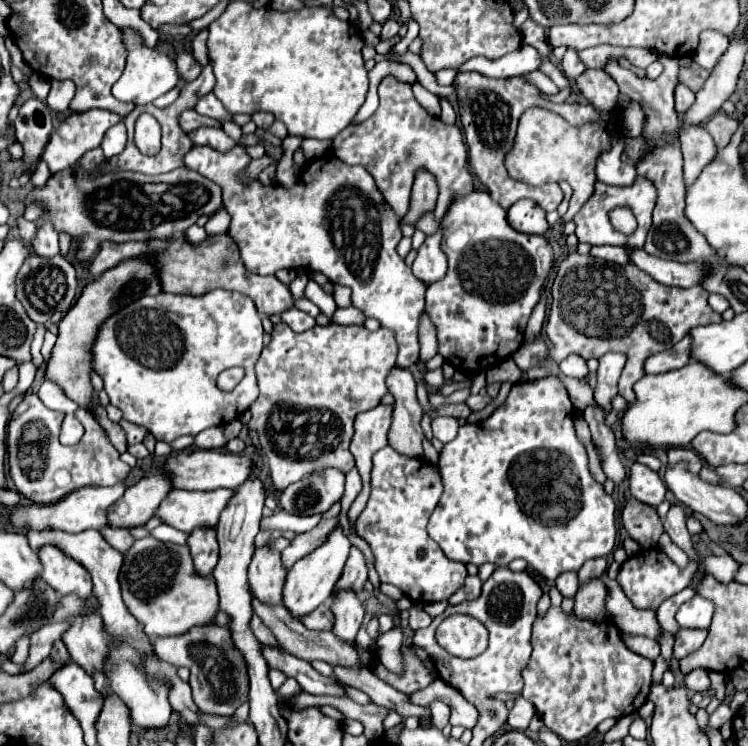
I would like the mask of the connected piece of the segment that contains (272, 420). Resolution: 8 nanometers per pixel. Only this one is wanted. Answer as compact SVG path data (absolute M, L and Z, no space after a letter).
M285 322L273 326L271 342L261 350L255 364L259 398L251 404L251 420L247 428L257 430L259 446L271 468L271 480L275 490L283 492L289 484L309 476L313 470L335 466L341 472L349 472L355 466L349 442L353 436L353 420L357 412L375 408L383 394L387 394L385 378L395 366L397 340L389 328L369 332L365 326L313 326L307 332L293 332Z

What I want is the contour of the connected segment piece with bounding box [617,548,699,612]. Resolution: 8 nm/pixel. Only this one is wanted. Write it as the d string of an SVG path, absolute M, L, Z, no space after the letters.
M653 548L641 550L639 554L627 558L617 574L617 580L635 608L647 608L655 612L663 600L667 600L669 596L677 594L679 590L687 588L693 582L697 568L699 568L697 562L689 562L685 568L679 568L661 548Z

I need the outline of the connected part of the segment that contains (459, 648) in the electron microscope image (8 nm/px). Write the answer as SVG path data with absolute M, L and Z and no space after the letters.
M455 614L437 626L435 638L441 648L459 658L479 656L487 646L487 628L467 614Z

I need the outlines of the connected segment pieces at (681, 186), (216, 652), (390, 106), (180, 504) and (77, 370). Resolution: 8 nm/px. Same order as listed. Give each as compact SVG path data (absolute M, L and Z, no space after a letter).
M679 142L671 146L661 146L653 154L645 154L637 164L637 174L653 182L657 190L657 204L653 210L653 226L645 240L645 250L653 256L675 260L675 262L697 262L709 256L715 256L715 250L705 242L705 238L693 228L693 224L685 218L685 182L683 182L683 158L679 150Z
M201 626L181 636L167 636L153 640L155 652L161 660L173 666L187 666L191 670L189 684L193 688L193 700L205 714L231 716L243 702L249 700L249 676L241 652L233 646L233 638L227 628Z
M385 78L379 84L379 108L377 112L357 126L347 126L335 138L335 156L345 164L361 164L381 190L387 204L397 216L405 216L409 210L411 186L417 170L427 170L435 176L439 188L439 200L435 212L425 214L417 222L417 230L433 234L445 216L449 204L457 196L471 194L473 174L467 166L467 146L463 144L463 134L457 124L443 124L439 118L431 116L413 96L409 84L397 82L395 78Z
M171 490L155 516L177 530L193 532L195 526L217 526L221 510L227 506L233 490L213 490L213 492L187 492Z
M137 258L133 260L125 260L119 266L103 272L97 280L89 282L81 296L77 298L77 302L71 306L71 310L63 316L63 320L59 322L59 336L57 342L51 350L51 358L47 360L45 366L45 378L55 382L67 398L71 398L73 402L77 402L79 406L87 406L95 420L99 422L99 426L105 430L109 442L119 450L125 452L127 450L127 440L125 440L125 432L117 422L111 422L107 418L107 412L103 406L93 406L93 386L91 386L91 346L93 340L97 338L97 330L101 328L101 324L117 314L117 310L125 308L127 304L135 302L141 296L155 296L161 292L157 274L155 274L155 266L149 262L141 262Z

